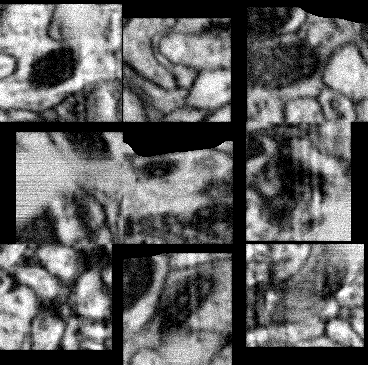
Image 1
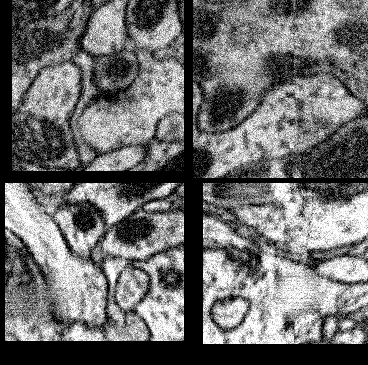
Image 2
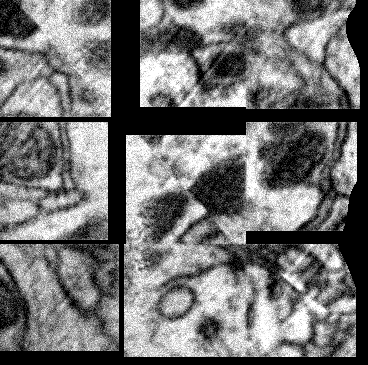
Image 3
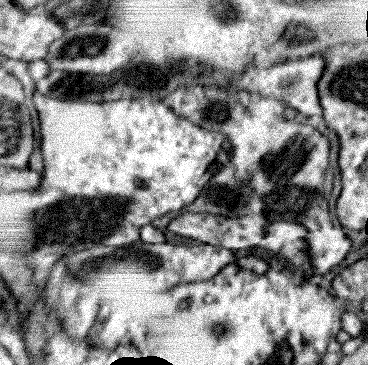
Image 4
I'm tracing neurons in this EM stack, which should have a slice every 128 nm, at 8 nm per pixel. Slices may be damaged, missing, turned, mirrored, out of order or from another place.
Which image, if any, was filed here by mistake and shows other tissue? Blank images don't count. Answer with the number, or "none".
none

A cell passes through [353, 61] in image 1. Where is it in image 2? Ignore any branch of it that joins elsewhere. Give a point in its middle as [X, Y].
[106, 34]

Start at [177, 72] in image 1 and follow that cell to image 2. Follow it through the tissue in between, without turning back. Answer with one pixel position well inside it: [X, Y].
[88, 156]

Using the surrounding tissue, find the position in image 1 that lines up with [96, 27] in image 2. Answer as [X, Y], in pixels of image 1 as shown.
[319, 59]

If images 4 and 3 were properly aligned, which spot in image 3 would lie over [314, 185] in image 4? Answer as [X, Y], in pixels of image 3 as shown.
[311, 151]

